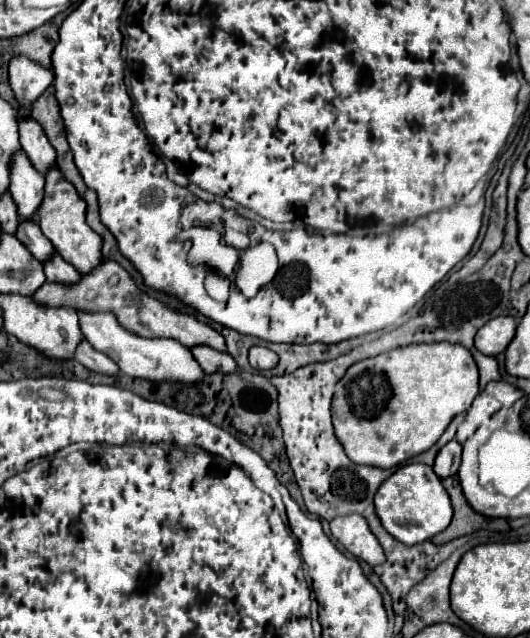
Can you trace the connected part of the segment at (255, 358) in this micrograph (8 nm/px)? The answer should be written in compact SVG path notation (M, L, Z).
M255 345L253 349L249 349L249 363L253 369L273 369L277 365L277 361L279 361L277 353L273 353L267 347Z

